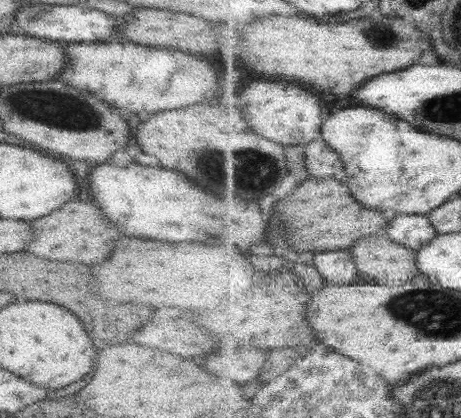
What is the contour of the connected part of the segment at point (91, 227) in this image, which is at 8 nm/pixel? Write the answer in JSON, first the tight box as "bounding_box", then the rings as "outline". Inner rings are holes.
{"bounding_box":[23,199,119,265],"outline":[[[79,199],[66,201],[49,213],[27,222],[33,237],[30,237],[30,242],[23,251],[35,255],[35,257],[43,257],[43,259],[81,261],[85,265],[99,263],[113,249],[111,241],[115,241],[119,237],[119,233],[115,229],[111,229],[109,221],[105,221],[101,217],[100,209],[93,202]]]}

